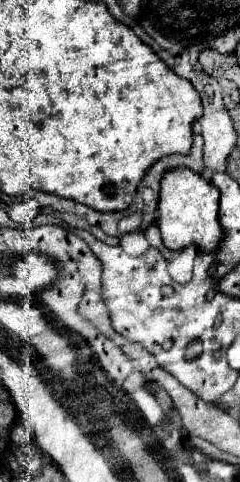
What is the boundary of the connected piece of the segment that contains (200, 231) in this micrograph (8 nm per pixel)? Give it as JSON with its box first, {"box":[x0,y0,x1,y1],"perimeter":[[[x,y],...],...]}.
{"box":[158,167,224,253],"perimeter":[[[176,167],[164,175],[164,183],[160,185],[160,203],[158,203],[158,227],[162,231],[162,241],[166,249],[180,251],[188,245],[196,245],[202,253],[214,253],[224,239],[224,229],[218,219],[220,193],[208,183],[202,175]]]}

